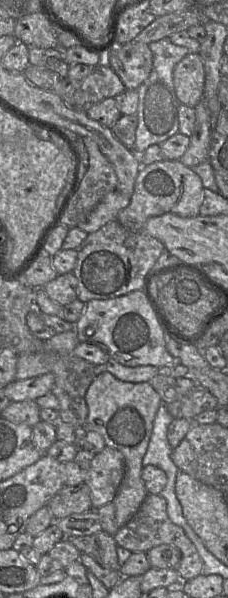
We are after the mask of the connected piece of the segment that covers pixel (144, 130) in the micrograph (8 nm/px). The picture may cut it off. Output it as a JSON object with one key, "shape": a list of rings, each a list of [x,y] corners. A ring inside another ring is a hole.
{"shape":[[[162,39],[148,44],[153,55],[153,68],[147,79],[137,88],[138,108],[136,117],[136,139],[133,152],[142,154],[149,146],[160,145],[171,136],[179,133],[178,107],[181,104],[176,97],[173,84],[175,66],[191,51],[177,46],[168,39]]]}

